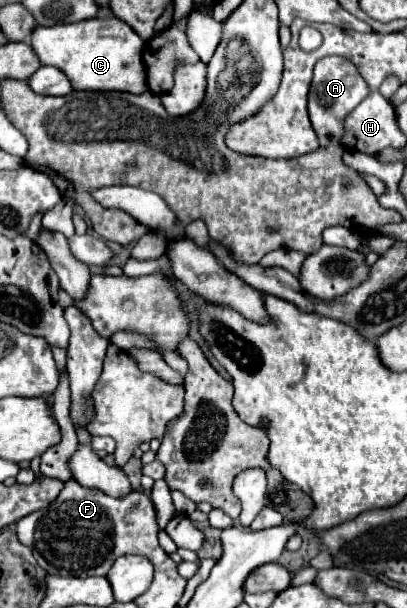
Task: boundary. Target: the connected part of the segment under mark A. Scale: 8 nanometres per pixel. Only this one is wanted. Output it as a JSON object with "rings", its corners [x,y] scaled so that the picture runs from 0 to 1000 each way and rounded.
{"rings":[[[821,94],[821,97],[786,97],[771,110],[771,127],[757,153],[757,186],[762,186],[762,202],[781,222],[781,232],[791,242],[801,238],[826,238],[835,235],[840,225],[840,202],[845,192],[904,156],[904,140],[875,117],[875,110],[845,97],[845,94]]]}

